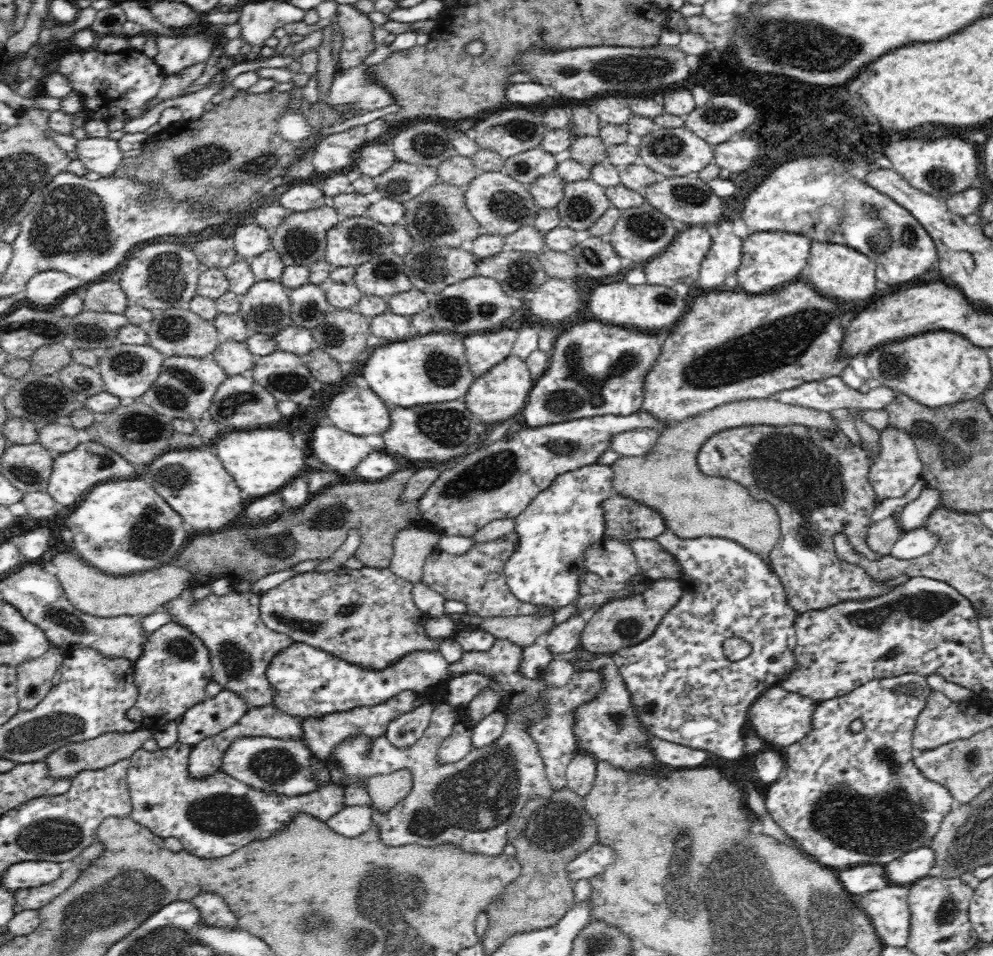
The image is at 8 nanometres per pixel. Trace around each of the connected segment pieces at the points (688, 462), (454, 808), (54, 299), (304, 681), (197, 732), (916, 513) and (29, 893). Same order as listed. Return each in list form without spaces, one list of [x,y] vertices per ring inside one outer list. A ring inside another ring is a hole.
[[[740,399],[703,411],[692,420],[660,430],[656,446],[644,456],[621,456],[611,465],[613,490],[658,512],[669,531],[680,538],[729,538],[770,563],[770,552],[781,538],[776,507],[756,501],[738,482],[710,477],[698,467],[700,447],[717,432],[746,425],[790,426],[800,424],[840,431],[829,413],[778,402],[776,399]]]
[[[446,702],[438,705],[432,714],[428,728],[416,744],[408,748],[399,748],[388,742],[385,736],[376,740],[369,740],[365,736],[348,738],[335,748],[334,754],[326,760],[325,764],[333,764],[343,770],[347,781],[340,784],[344,789],[344,804],[348,806],[371,806],[371,819],[373,824],[379,828],[380,840],[386,846],[402,846],[419,844],[422,846],[445,845],[454,843],[456,847],[472,853],[484,854],[490,857],[503,853],[503,848],[509,844],[507,832],[510,822],[520,814],[524,805],[536,798],[546,798],[553,793],[550,781],[548,780],[545,764],[540,756],[536,741],[527,732],[528,722],[547,715],[547,710],[528,708],[528,705],[521,706],[517,711],[507,716],[505,730],[500,738],[492,741],[490,745],[473,748],[462,760],[455,763],[438,763],[438,748],[440,744],[452,734],[455,724],[456,706]],[[407,768],[412,775],[412,786],[409,793],[400,799],[389,811],[382,813],[370,800],[370,795],[364,787],[366,778],[378,776],[378,774],[390,774]]]
[[[57,270],[37,272],[28,281],[22,296],[34,304],[58,305],[80,285],[80,280]]]
[[[294,641],[272,658],[266,675],[274,691],[274,707],[294,717],[322,718],[359,706],[382,704],[405,690],[434,690],[445,682],[448,666],[450,663],[440,651],[416,650],[384,670],[368,670],[366,666],[346,662],[325,650]]]
[[[222,689],[216,696],[204,699],[189,708],[178,720],[179,742],[194,746],[206,738],[236,724],[250,705],[238,693]]]
[[[925,488],[916,500],[903,506],[902,512],[895,516],[905,532],[912,531],[925,526],[934,510],[943,506],[940,501],[941,493],[938,490]]]
[[[92,843],[64,866],[62,874],[56,880],[37,887],[14,890],[16,903],[26,910],[36,910],[46,906],[53,898],[62,894],[80,876],[81,870],[84,870],[102,852],[104,852],[104,843]]]

